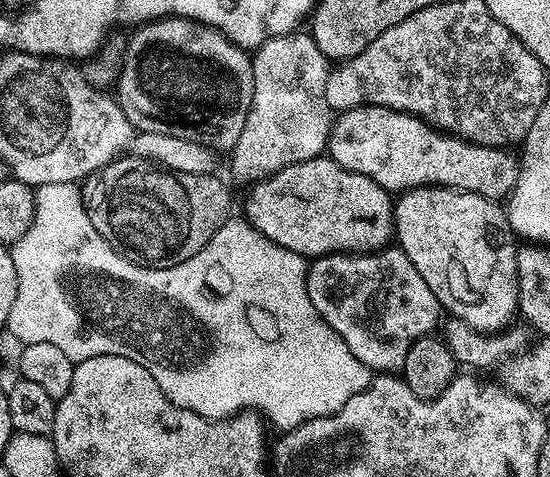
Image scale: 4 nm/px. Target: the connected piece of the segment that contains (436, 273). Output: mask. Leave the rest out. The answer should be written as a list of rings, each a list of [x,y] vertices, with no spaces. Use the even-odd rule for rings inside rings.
[[[426,186],[423,188],[410,188],[396,197],[393,206],[393,230],[396,243],[402,252],[411,258],[411,266],[423,274],[423,282],[431,286],[435,298],[440,302],[442,309],[450,317],[467,322],[473,328],[478,328],[481,332],[496,332],[508,325],[509,320],[514,315],[518,315],[517,295],[519,294],[519,282],[517,281],[517,249],[519,247],[518,237],[513,231],[506,209],[496,200],[489,200],[485,196],[480,196],[474,192],[458,192],[456,188],[443,188],[440,186]]]

